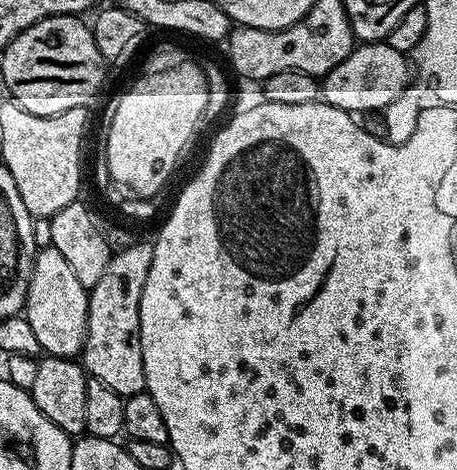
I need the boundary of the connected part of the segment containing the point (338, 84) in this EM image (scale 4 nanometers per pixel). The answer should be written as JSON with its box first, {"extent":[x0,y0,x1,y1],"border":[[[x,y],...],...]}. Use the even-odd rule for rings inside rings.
{"extent":[321,42,411,114],"border":[[[387,42],[358,43],[335,70],[321,80],[321,100],[344,112],[362,114],[387,109],[411,82],[411,60],[408,55],[395,50]]]}

